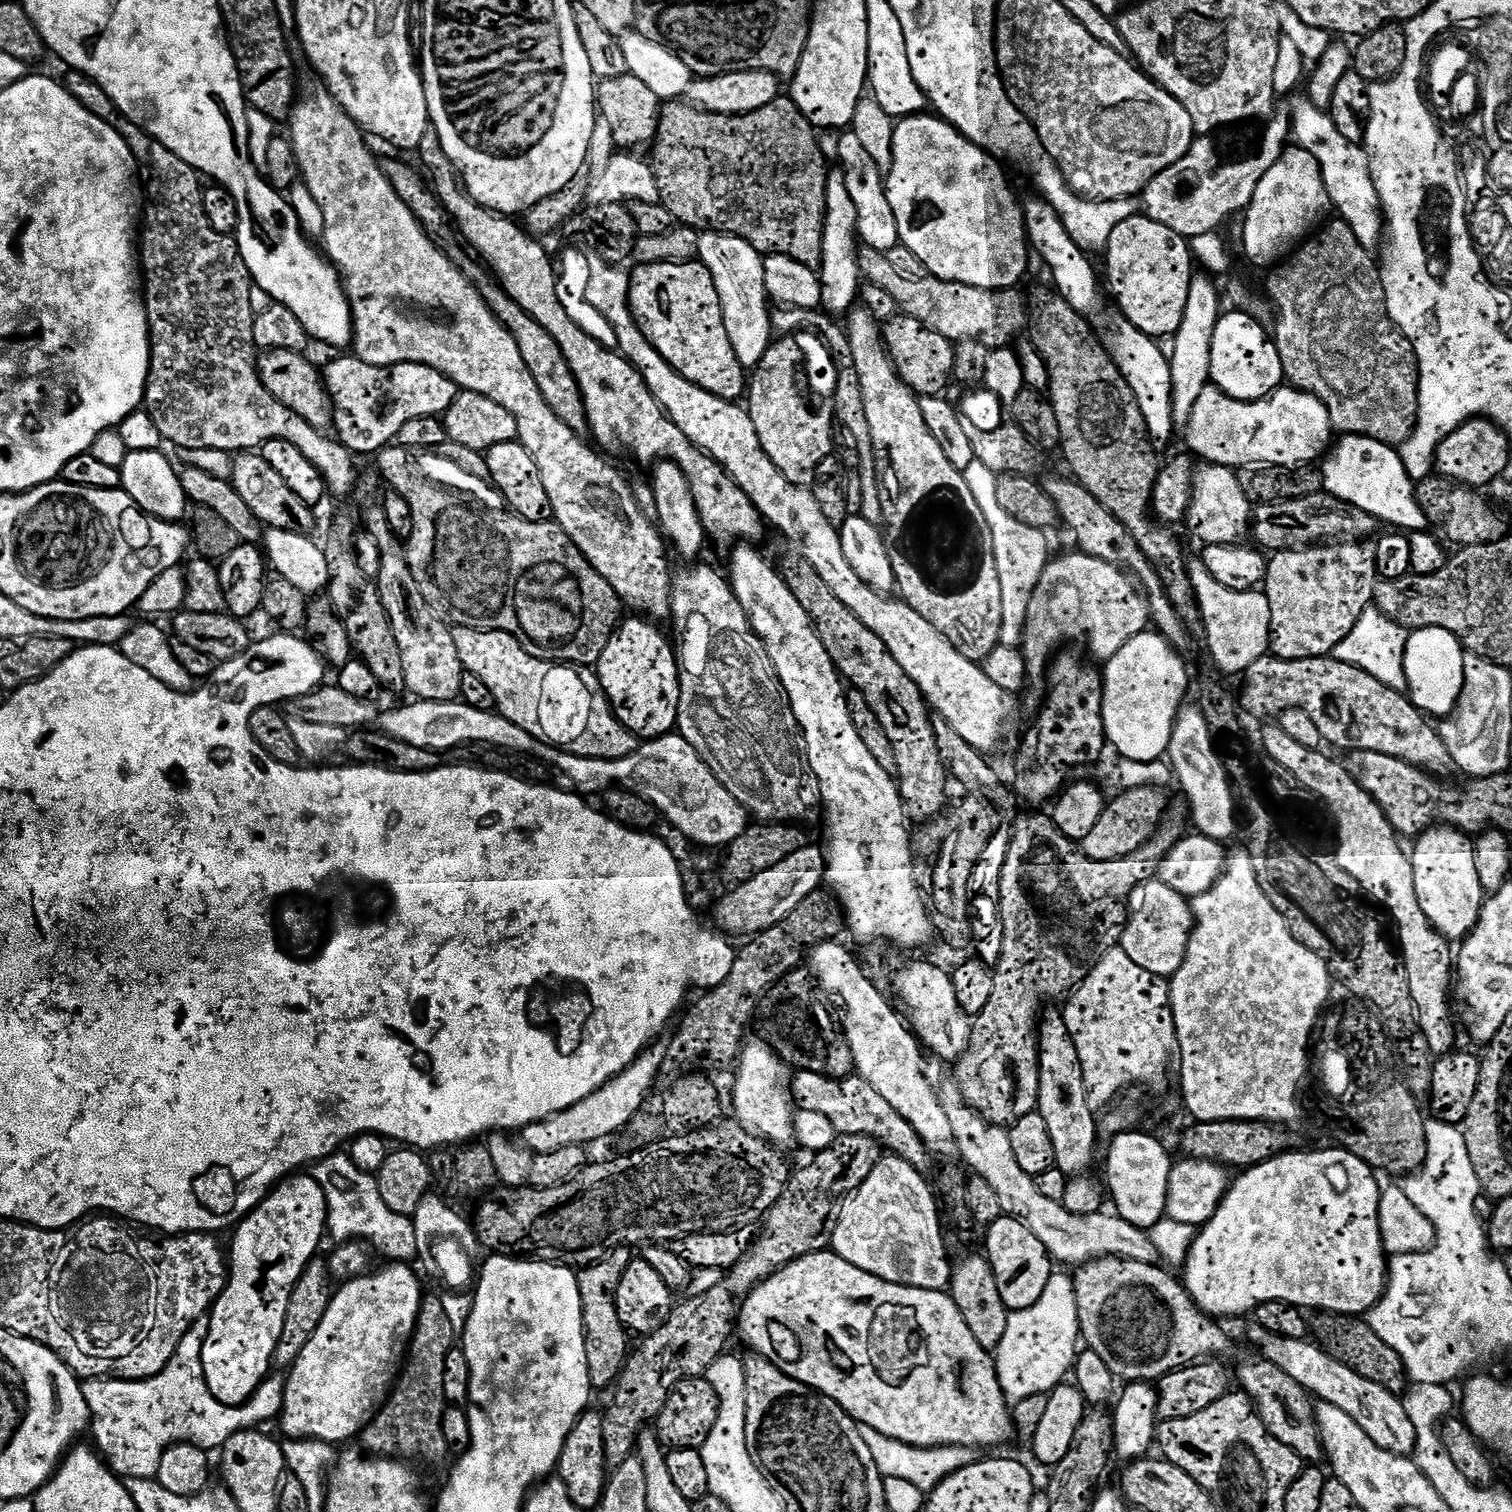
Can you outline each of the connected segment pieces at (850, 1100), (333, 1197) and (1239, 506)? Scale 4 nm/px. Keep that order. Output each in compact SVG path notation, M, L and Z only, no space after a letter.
M797 1071L791 1077L793 1101L800 1108L814 1110L814 1114L822 1114L834 1126L834 1130L841 1136L850 1134L862 1134L874 1138L891 1155L910 1162L920 1172L931 1173L934 1168L933 1157L923 1144L922 1138L910 1122L902 1118L882 1095L878 1094L869 1082L863 1080L860 1075L843 1076L841 1080L835 1080L833 1076L823 1076L817 1072Z
M337 1154L311 1165L310 1174L322 1186L322 1194L326 1194L328 1207L327 1235L336 1242L363 1242L382 1255L388 1256L392 1262L412 1262L417 1259L414 1226L410 1216L394 1214L386 1202L382 1202L382 1194L378 1194L376 1177L373 1173L358 1170L354 1166L351 1155Z
M1208 464L1204 469L1197 471L1194 476L1192 486L1192 500L1188 503L1186 521L1188 528L1201 540L1201 545L1209 544L1238 544L1245 539L1244 535L1249 535L1250 525L1254 520L1254 504L1250 499L1246 484L1243 479L1236 477L1237 473L1233 469L1221 464Z

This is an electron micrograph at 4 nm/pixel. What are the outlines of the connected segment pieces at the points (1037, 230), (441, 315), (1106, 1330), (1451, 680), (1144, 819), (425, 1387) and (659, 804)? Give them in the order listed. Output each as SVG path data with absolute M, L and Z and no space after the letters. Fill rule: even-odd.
M1033 196L1028 202L1026 200L1022 207L1029 245L1041 254L1046 266L1052 270L1055 291L1091 322L1103 348L1110 354L1111 360L1134 391L1139 410L1146 421L1151 444L1158 454L1164 453L1176 430L1173 418L1173 372L1169 355L1165 349L1163 352L1153 337L1143 334L1142 330L1138 330L1127 320L1119 309L1110 308L1110 311L1105 312L1106 306L1100 294L1102 286L1101 283L1100 286L1098 284L1096 270L1090 262L1091 257L1070 237L1057 211L1039 196Z
M301 79L298 84L298 95L290 113L290 143L299 175L322 208L325 219L323 251L332 267L340 273L348 304L352 307L354 355L362 362L370 362L370 366L383 368L391 364L425 364L446 373L456 383L457 389L482 394L498 402L498 406L506 406L506 410L514 414L516 440L528 451L530 458L534 458L542 474L542 486L546 486L555 523L571 538L574 546L582 550L590 566L594 566L594 570L614 586L621 601L636 611L633 613L653 622L667 621L672 615L672 576L664 557L666 544L653 521L644 517L647 516L645 509L636 501L629 481L624 481L623 474L614 465L607 464L581 433L570 430L570 426L566 426L566 422L546 406L546 398L542 398L534 374L526 370L522 350L518 350L518 342L510 330L498 322L480 297L479 290L446 258L444 252L434 246L418 218L414 218L402 198L394 194L394 186L390 186L381 161L376 161L368 149L365 133L342 110L328 88L319 79L311 79Z
M1103 1256L1100 1260L1091 1260L1089 1264L1081 1264L1075 1269L1073 1288L1076 1291L1078 1304L1078 1322L1080 1323L1080 1335L1083 1343L1106 1364L1114 1377L1124 1382L1159 1382L1163 1376L1170 1374L1179 1368L1185 1368L1188 1364L1195 1364L1205 1358L1220 1358L1228 1348L1228 1336L1219 1328L1217 1321L1211 1316L1205 1316L1200 1307L1192 1301L1192 1295L1184 1289L1183 1283L1171 1276L1171 1271L1165 1270L1156 1264L1146 1262L1134 1262L1123 1260L1120 1256Z
M1417 628L1406 642L1404 669L1407 695L1415 708L1432 718L1451 715L1464 690L1463 660L1465 651L1460 640L1441 628ZM1438 716L1438 717L1436 717Z
M1129 787L1120 793L1121 796L1116 796L1113 800L1111 797L1105 803L1102 818L1098 818L1094 830L1090 830L1090 834L1086 834L1082 841L1084 852L1092 860L1110 862L1134 854L1134 850L1141 848L1160 829L1160 822L1166 815L1164 792L1159 787Z
M425 1295L420 1302L416 1329L408 1343L408 1355L392 1386L392 1393L362 1433L363 1447L371 1455L403 1458L408 1462L425 1460L428 1464L449 1459L446 1438L442 1438L442 1418L446 1407L442 1374L446 1374L446 1354L450 1354L450 1350L457 1344L458 1336L450 1326L449 1315L446 1314L441 1297Z
M413 699L412 704L404 704L401 708L392 708L389 712L381 711L378 716L378 728L379 731L383 732L384 735L390 738L398 738L398 742L410 742L410 746L418 746L422 750L430 750L431 752L438 752L441 754L451 753L454 748L461 748L463 744L489 744L495 748L504 748L506 751L519 754L519 752L529 752L532 756L537 756L540 760L545 760L548 764L553 764L566 779L572 780L571 787L575 789L577 793L589 794L588 792L593 792L593 794L599 794L607 790L607 788L624 788L628 792L633 792L638 794L642 799L644 799L647 804L651 804L653 808L656 809L657 813L661 817L664 816L685 836L688 840L693 840L696 844L701 844L704 850L710 850L706 848L720 848L720 850L727 849L728 845L734 842L739 835L742 835L750 825L750 813L745 810L742 806L742 802L738 802L738 798L734 798L734 794L730 794L730 790L726 790L726 786L722 786L722 782L718 782L718 778L714 778L714 770L710 770L710 766L706 766L706 762L698 754L698 750L694 750L694 746L690 746L690 742L686 742L686 738L679 734L669 734L667 736L659 736L657 740L645 740L643 743L637 747L635 752L631 752L626 758L618 758L617 760L603 760L602 758L586 758L585 756L575 756L572 752L561 752L559 748L553 748L550 744L543 744L541 740L536 740L530 734L526 734L526 730L522 730L522 726L514 726L514 722L510 722L504 716L500 715L499 712L493 710L487 712L486 710L478 710L474 706L465 704L459 699L447 700L446 702L434 702L433 700L417 700Z

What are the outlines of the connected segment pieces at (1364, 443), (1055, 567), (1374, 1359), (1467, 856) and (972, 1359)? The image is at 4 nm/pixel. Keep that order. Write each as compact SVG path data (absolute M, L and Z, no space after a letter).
M1346 434L1339 440L1325 457L1324 466L1321 465L1320 468L1323 491L1330 493L1332 497L1336 497L1340 501L1357 506L1360 510L1370 513L1381 523L1392 524L1388 526L1393 526L1399 531L1425 531L1429 527L1429 522L1425 517L1425 512L1418 506L1413 475L1406 470L1399 451L1393 445L1378 442L1377 439L1366 435Z
M1072 550L1069 556L1060 556L1057 560L1056 557L1049 559L1026 610L1022 651L1027 679L1045 679L1052 647L1059 640L1088 640L1089 650L1097 656L1095 659L1106 662L1114 658L1130 638L1146 631L1149 624L1148 597L1125 569L1086 556L1079 550Z
M1320 1314L1317 1317L1317 1320L1314 1320L1315 1339L1320 1347L1338 1362L1362 1374L1362 1378L1370 1378L1370 1382L1378 1382L1378 1386L1386 1386L1386 1390L1391 1392L1400 1394L1403 1393L1404 1387L1409 1387L1410 1381L1404 1372L1402 1358L1378 1338L1378 1334L1367 1322L1354 1316L1335 1314Z
M1433 826L1421 836L1415 837L1416 849L1411 849L1410 859L1414 870L1414 890L1418 890L1418 906L1422 906L1422 914L1430 918L1449 942L1462 942L1474 930L1480 917L1480 911L1486 899L1482 882L1478 882L1478 870L1474 867L1474 843L1458 828Z
M831 1250L815 1252L806 1258L790 1262L785 1268L756 1285L755 1290L740 1305L738 1336L752 1347L749 1349L755 1355L774 1362L774 1366L778 1366L778 1370L782 1370L790 1378L838 1402L838 1406L842 1406L842 1410L846 1410L846 1414L850 1414L850 1418L857 1424L870 1430L878 1430L878 1434L886 1434L886 1438L906 1442L915 1448L958 1446L973 1450L996 1448L999 1444L1006 1443L1008 1439L1010 1441L1013 1439L1012 1413L1007 1398L1002 1394L1002 1386L998 1382L993 1353L987 1348L978 1346L974 1334L970 1334L970 1326L966 1326L966 1318L962 1318L962 1310L954 1306L947 1291L935 1292L886 1282L866 1270L858 1270L858 1266L850 1266L850 1262L846 1262L846 1258L842 1258L837 1252Z

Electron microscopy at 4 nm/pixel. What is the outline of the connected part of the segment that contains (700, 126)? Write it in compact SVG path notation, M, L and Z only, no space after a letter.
M788 94L777 96L774 102L770 102L770 106L762 106L762 110L750 110L746 114L737 116L704 112L701 108L681 102L679 99L669 100L661 107L660 121L656 127L656 139L650 145L650 151L652 151L650 163L654 178L658 182L660 205L666 210L670 210L673 221L679 222L685 228L725 232L728 236L737 236L750 242L750 246L754 246L754 250L758 250L764 256L794 258L794 262L802 262L802 266L819 269L822 258L822 238L824 237L824 219L826 218L826 186L828 185L830 165L824 161L823 150L818 145L812 144L815 142L816 136L818 136L817 129L812 127L810 121L804 117L802 110L798 110L798 106Z

